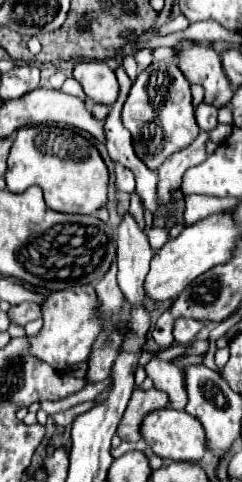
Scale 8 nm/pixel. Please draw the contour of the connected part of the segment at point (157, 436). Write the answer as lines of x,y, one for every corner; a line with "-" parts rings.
171,407
159,409
149,413
143,419
141,433
145,443
151,447
155,455
161,459
171,459
171,461
199,461
209,449
205,449
205,431
201,429
201,423
195,417
189,417
185,411
177,411

